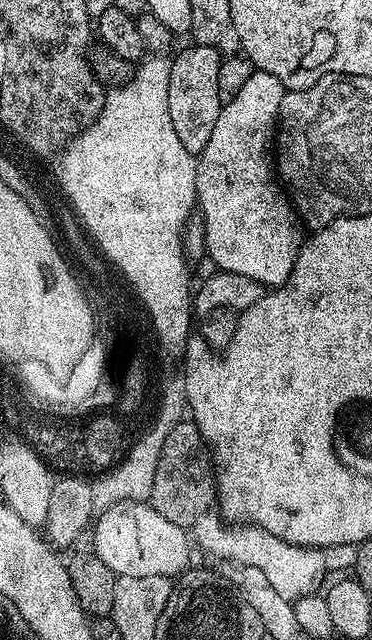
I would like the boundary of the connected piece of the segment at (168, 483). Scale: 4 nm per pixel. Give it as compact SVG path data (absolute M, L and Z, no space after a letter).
M192 420L179 421L167 434L161 448L149 503L172 524L192 529L198 516L212 507L215 488L210 481L213 479L214 463L199 428Z

